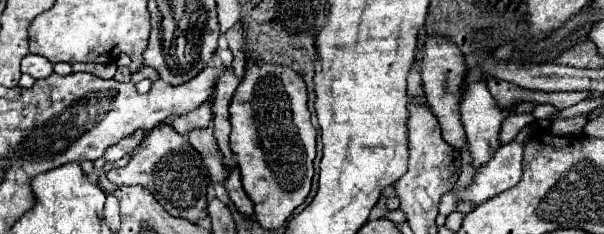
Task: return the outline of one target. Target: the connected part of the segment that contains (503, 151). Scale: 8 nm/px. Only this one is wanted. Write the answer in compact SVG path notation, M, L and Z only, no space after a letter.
M516 141L500 145L496 153L490 157L490 161L476 169L470 185L466 185L460 191L448 191L442 195L438 211L442 215L450 215L452 211L456 211L460 201L480 205L490 197L498 195L500 191L514 187L520 181L520 175L522 175L522 145Z

